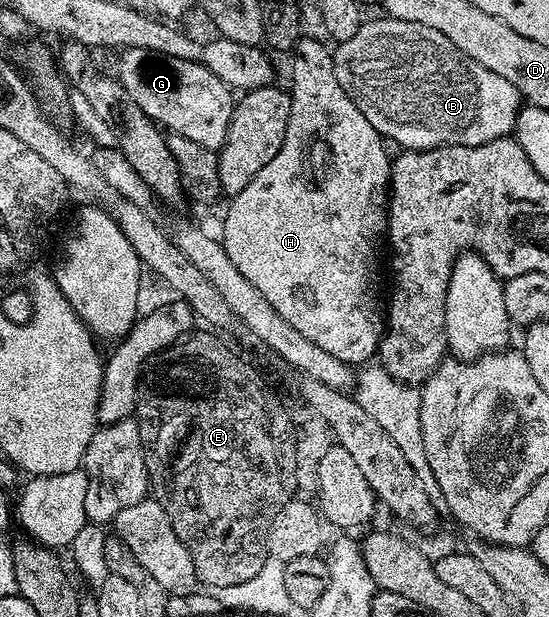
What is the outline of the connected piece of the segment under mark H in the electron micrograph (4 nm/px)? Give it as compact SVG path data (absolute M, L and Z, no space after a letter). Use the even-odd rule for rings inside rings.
M301 36L290 57L292 107L288 116L286 139L278 155L274 155L274 159L270 159L270 163L266 163L266 167L262 167L262 171L258 171L258 175L254 175L254 179L246 183L244 190L227 202L228 214L224 217L222 244L226 255L230 255L230 263L234 263L234 267L238 267L238 271L242 271L242 275L246 275L246 279L254 283L254 287L258 287L258 295L262 295L262 299L266 299L266 303L270 303L270 307L274 307L274 311L278 311L278 315L282 315L282 319L286 319L286 323L290 323L290 327L298 331L298 335L306 335L306 339L310 339L314 347L322 347L322 351L334 355L334 359L342 363L353 367L364 367L379 354L380 341L384 337L386 328L386 309L382 301L380 305L380 293L376 290L376 256L380 253L380 241L382 245L388 231L388 198L393 158L388 157L389 146L385 138L381 137L380 132L373 127L370 119L366 119L366 115L358 111L350 95L342 91L342 83L338 83L338 75L334 71L333 50L327 49L318 38L308 36Z

